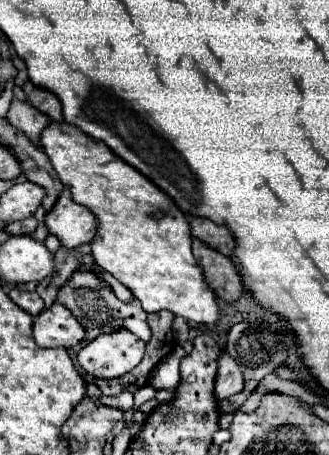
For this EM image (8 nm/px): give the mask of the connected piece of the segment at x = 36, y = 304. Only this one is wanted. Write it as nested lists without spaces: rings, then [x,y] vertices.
[[[12,289],[10,293],[10,299],[18,305],[18,307],[22,307],[24,311],[28,311],[30,315],[38,315],[42,309],[44,309],[44,301],[40,299],[40,295],[34,291],[34,293],[28,293],[28,291],[22,291],[22,289]]]

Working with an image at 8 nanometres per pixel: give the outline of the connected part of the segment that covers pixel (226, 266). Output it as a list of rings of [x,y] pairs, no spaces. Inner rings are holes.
[[[192,243],[192,253],[216,297],[234,305],[240,299],[242,283],[230,257],[218,255],[216,251],[210,251],[210,247],[202,247],[202,243]]]

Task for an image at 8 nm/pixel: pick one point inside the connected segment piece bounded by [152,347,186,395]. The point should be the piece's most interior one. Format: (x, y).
(166, 376)

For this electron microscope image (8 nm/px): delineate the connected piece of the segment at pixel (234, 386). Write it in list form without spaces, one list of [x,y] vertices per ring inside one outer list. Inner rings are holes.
[[[223,351],[218,359],[214,393],[220,401],[224,401],[224,399],[230,399],[232,395],[240,393],[242,389],[244,389],[244,377],[240,365]]]

